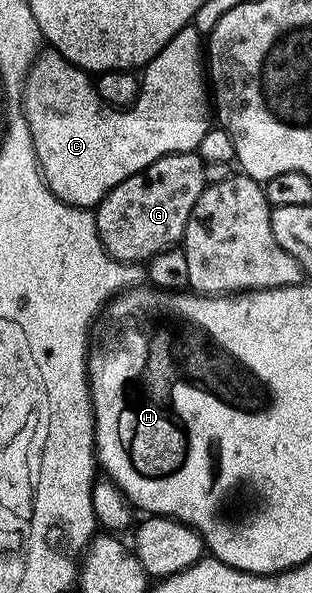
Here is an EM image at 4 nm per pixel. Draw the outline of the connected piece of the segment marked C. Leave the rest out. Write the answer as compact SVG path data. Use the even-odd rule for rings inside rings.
M192 26L174 34L171 42L143 69L139 93L134 103L123 110L105 104L96 93L96 85L89 73L71 64L55 50L41 51L24 80L24 117L44 182L59 200L76 208L95 209L101 198L118 186L118 182L130 178L130 174L138 174L150 166L150 162L166 154L197 151L210 127L208 116L210 120L206 52L202 47L201 33Z

